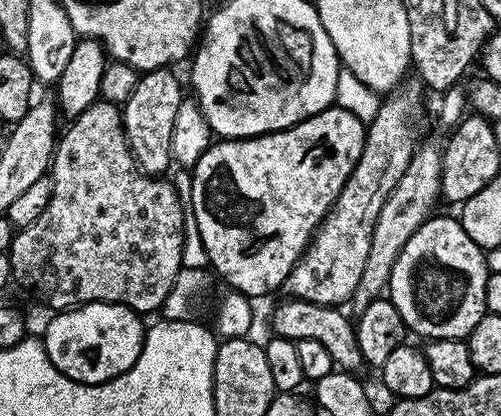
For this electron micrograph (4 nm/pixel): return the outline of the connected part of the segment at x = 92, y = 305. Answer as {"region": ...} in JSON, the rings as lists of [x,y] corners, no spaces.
{"region":[[[87,302],[84,306],[56,313],[54,317],[55,319],[48,324],[47,331],[41,334],[41,341],[47,349],[49,360],[53,360],[56,368],[75,382],[99,386],[121,376],[127,370],[131,370],[133,364],[137,364],[137,356],[141,356],[143,351],[145,322],[128,306],[122,306],[120,302]]]}

